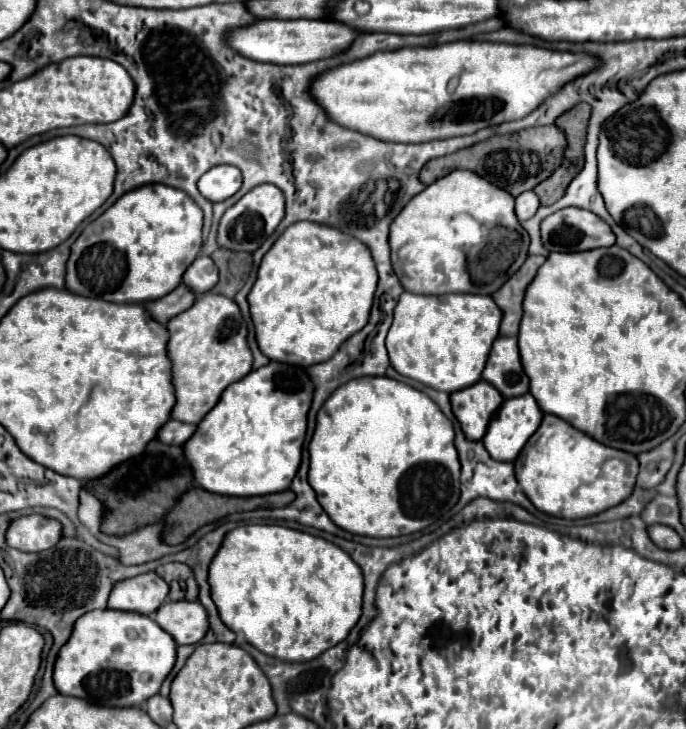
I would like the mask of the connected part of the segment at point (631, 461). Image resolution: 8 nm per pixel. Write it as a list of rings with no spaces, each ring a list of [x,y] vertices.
[[[544,415],[538,431],[514,461],[518,483],[536,509],[564,519],[596,515],[622,503],[636,483],[638,461],[626,451],[606,447],[556,415]]]

